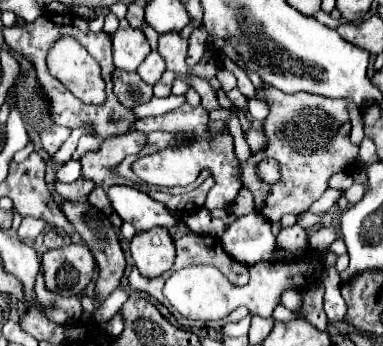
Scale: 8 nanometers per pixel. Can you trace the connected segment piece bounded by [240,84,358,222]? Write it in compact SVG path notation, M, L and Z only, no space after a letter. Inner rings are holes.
M266 84L262 96L270 102L270 116L264 120L264 134L270 140L270 146L266 152L252 154L252 158L242 166L242 184L252 190L254 200L256 200L256 212L266 216L270 222L280 220L284 214L301 214L324 194L326 184L332 174L346 170L346 166L354 166L358 146L350 144L350 120L346 112L346 100L332 100L324 96L312 96L306 92L296 92L296 94L284 94L280 90L272 90L272 86ZM264 158L274 158L280 164L280 180L274 184L266 184L260 180L256 164L260 164Z

